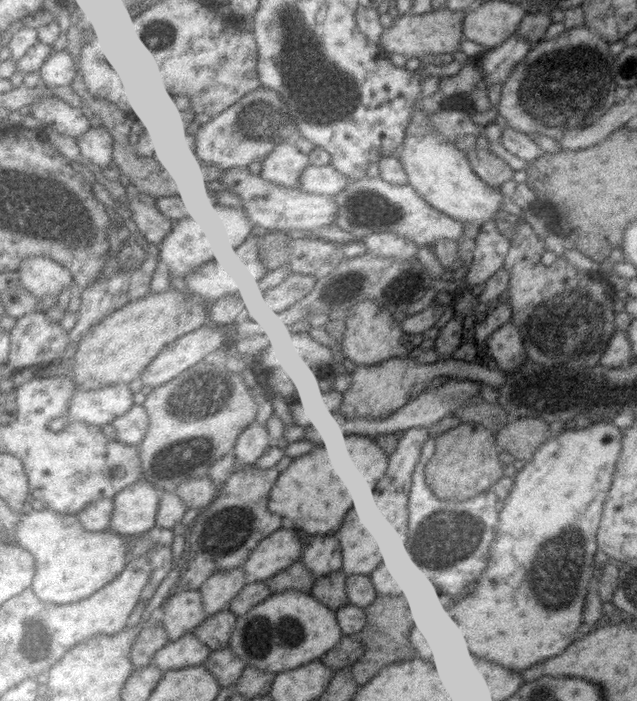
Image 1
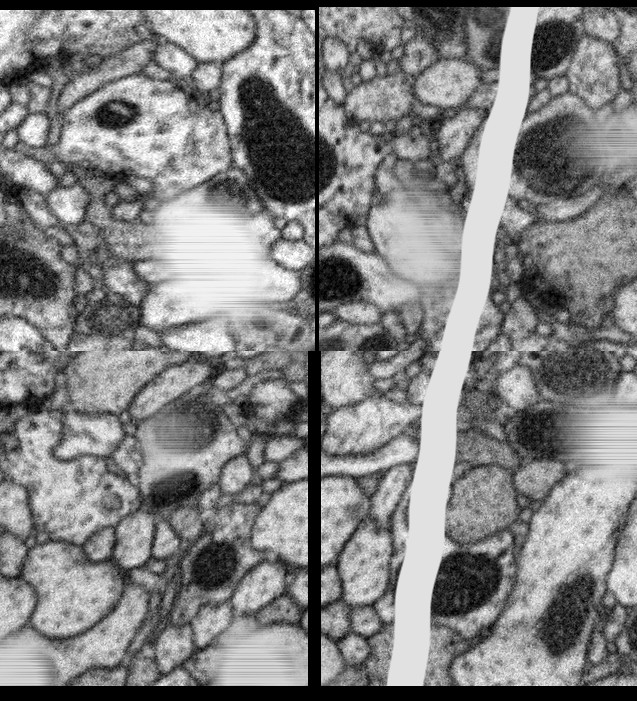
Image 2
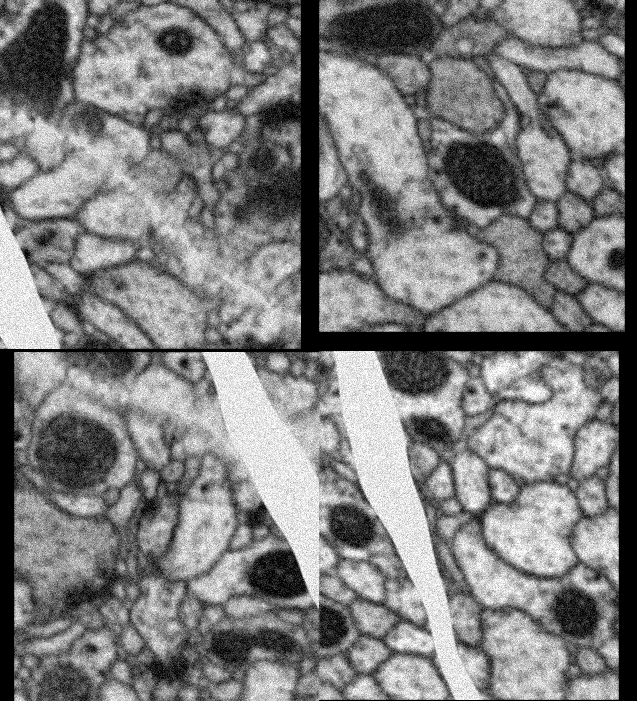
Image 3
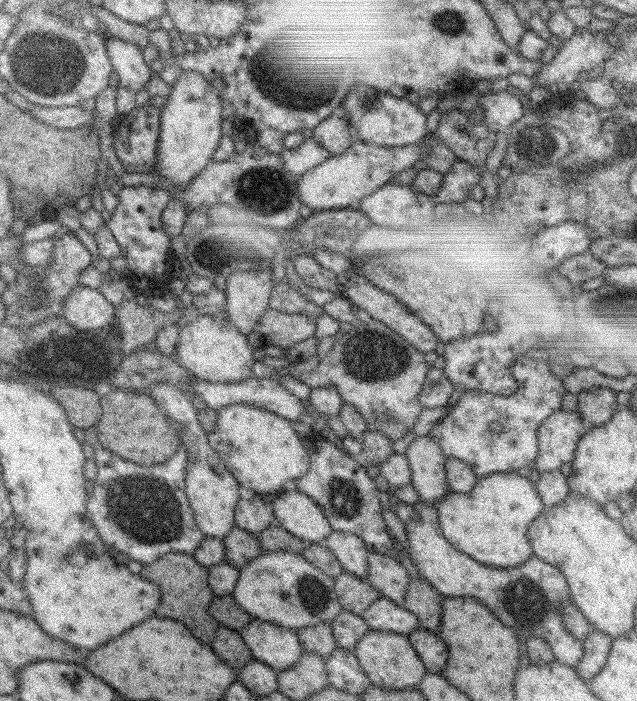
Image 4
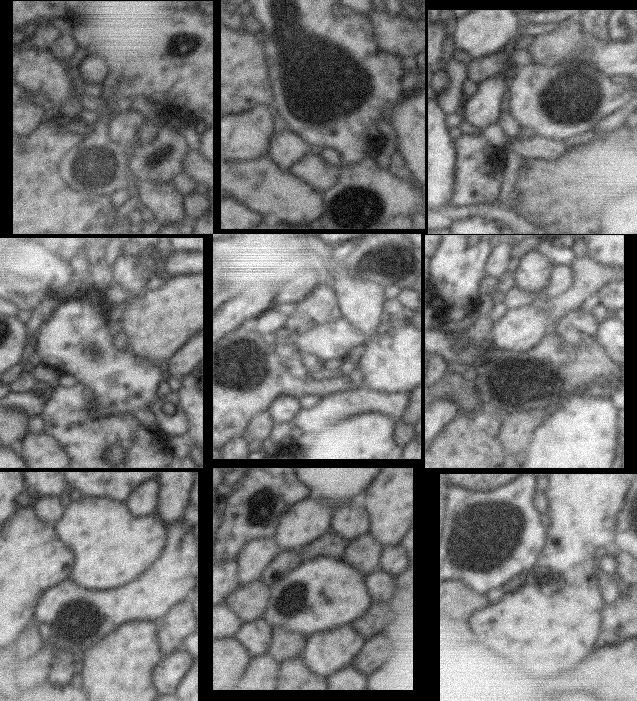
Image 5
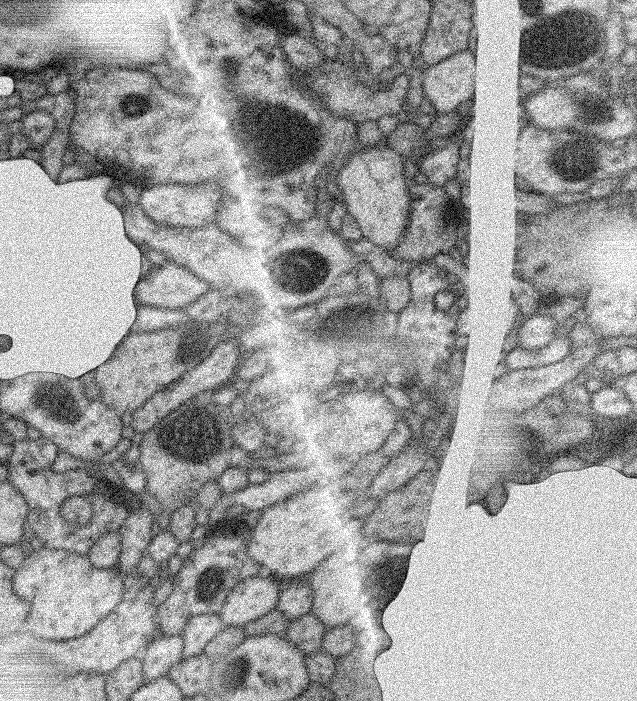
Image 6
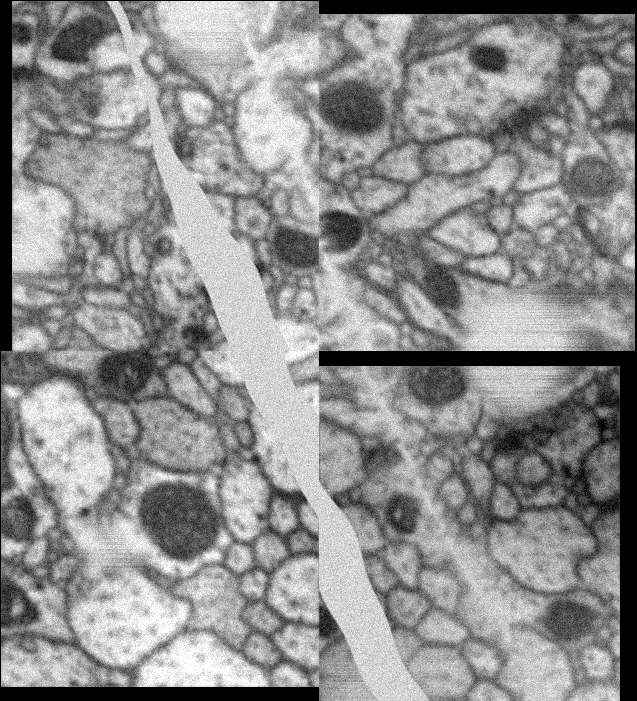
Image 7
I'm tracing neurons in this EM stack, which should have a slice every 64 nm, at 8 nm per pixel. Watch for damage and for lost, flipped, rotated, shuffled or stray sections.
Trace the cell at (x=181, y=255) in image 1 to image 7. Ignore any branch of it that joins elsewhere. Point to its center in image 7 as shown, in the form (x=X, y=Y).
(x=466, y=230)

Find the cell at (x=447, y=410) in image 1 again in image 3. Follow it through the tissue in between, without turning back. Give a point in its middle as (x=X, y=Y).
(x=590, y=57)

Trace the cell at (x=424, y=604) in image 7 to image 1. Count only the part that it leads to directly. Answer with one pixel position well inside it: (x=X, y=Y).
(x=214, y=631)

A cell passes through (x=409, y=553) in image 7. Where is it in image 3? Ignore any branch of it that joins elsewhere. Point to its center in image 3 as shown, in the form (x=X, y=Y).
(x=365, y=578)

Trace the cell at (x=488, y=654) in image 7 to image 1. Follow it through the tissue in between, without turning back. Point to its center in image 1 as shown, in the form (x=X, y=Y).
(x=140, y=685)

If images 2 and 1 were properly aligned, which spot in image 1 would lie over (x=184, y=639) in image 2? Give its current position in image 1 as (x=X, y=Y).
(x=195, y=602)

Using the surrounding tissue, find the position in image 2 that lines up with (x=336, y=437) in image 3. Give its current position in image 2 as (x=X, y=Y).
(x=223, y=473)

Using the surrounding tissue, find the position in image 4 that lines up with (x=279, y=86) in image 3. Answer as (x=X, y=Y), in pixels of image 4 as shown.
(x=551, y=74)

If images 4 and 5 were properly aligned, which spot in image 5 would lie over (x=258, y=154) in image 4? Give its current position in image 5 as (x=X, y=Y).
(x=367, y=170)

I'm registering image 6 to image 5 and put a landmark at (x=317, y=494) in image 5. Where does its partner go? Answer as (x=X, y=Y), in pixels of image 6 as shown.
(x=265, y=575)

